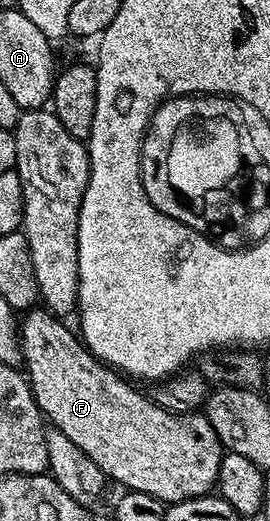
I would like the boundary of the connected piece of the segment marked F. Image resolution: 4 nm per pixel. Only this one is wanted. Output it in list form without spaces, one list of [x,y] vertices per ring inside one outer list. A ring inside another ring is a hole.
[[[31,309],[25,312],[24,318],[20,323],[20,334],[22,337],[22,363],[24,364],[24,374],[30,384],[30,392],[34,395],[34,400],[38,402],[38,408],[41,409],[43,416],[48,420],[49,426],[55,431],[64,433],[64,437],[68,437],[71,441],[76,441],[76,445],[80,445],[80,449],[84,449],[84,453],[88,453],[88,457],[92,457],[92,461],[96,461],[96,465],[100,465],[100,469],[106,474],[107,480],[116,482],[126,491],[135,491],[136,493],[148,493],[148,497],[156,497],[161,503],[171,504],[179,503],[185,499],[192,497],[200,497],[201,495],[211,494],[215,490],[218,474],[220,473],[220,461],[224,454],[224,448],[218,439],[216,429],[212,429],[212,425],[206,420],[205,414],[191,413],[189,415],[177,415],[174,411],[164,409],[158,403],[155,403],[149,394],[141,395],[137,391],[133,382],[127,381],[119,372],[112,367],[99,361],[95,355],[91,355],[89,349],[77,334],[74,335],[61,323],[57,314],[51,313],[49,310]]]

